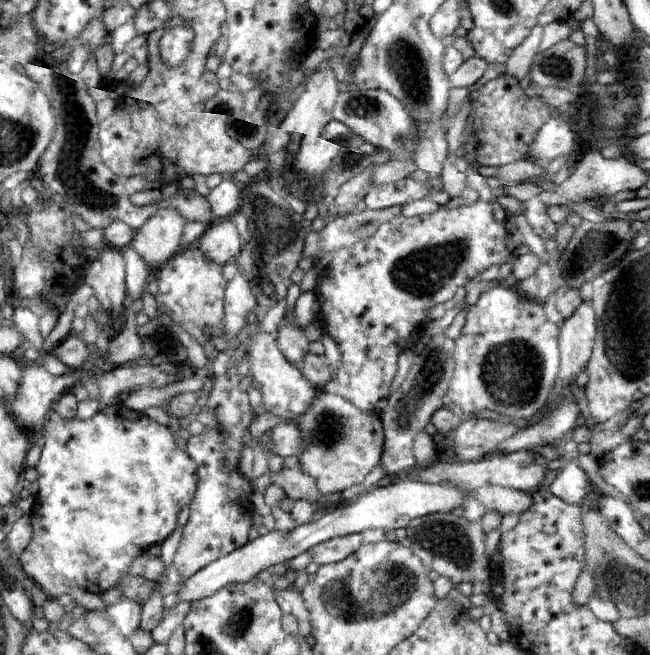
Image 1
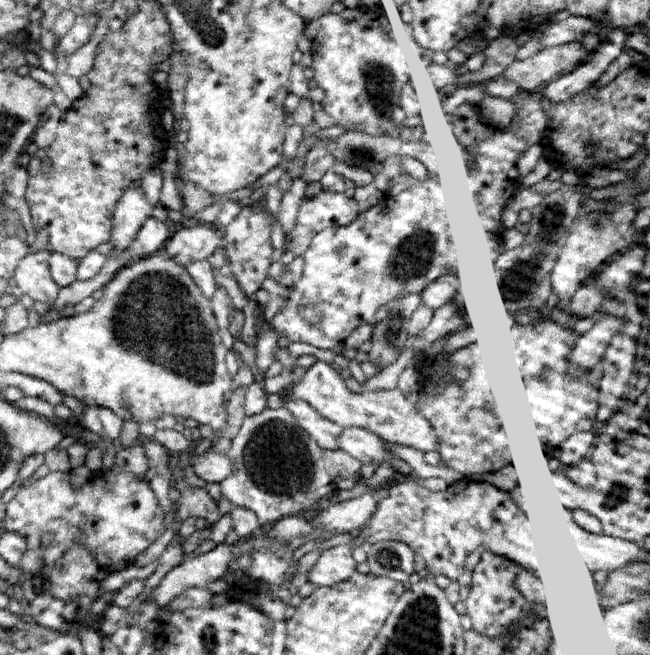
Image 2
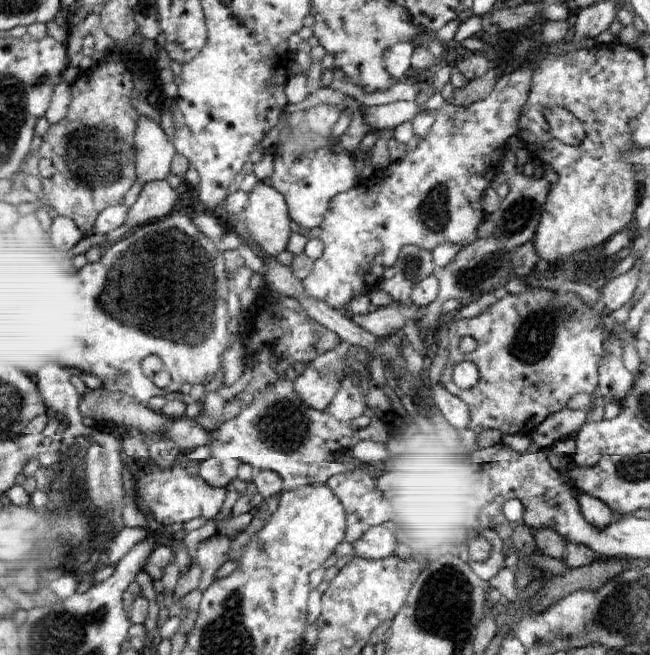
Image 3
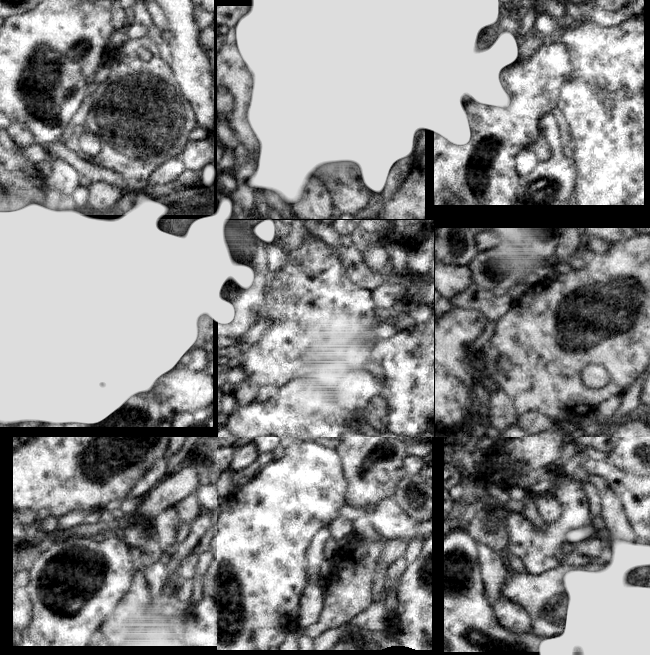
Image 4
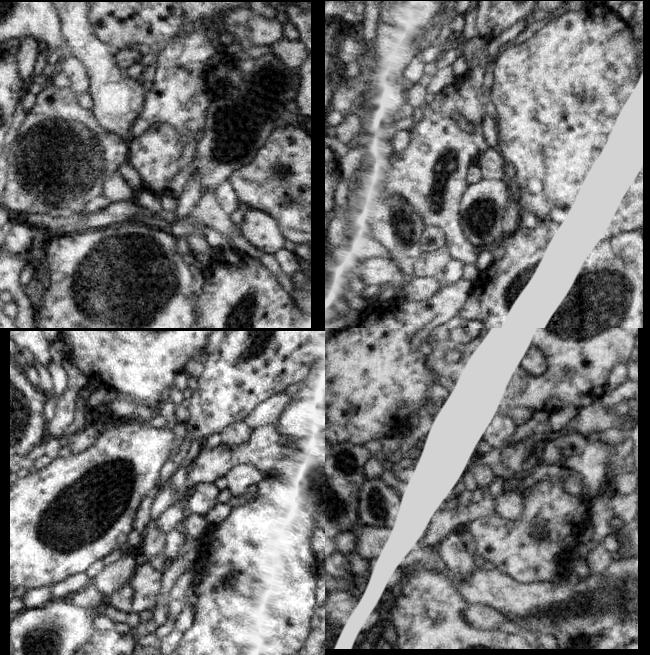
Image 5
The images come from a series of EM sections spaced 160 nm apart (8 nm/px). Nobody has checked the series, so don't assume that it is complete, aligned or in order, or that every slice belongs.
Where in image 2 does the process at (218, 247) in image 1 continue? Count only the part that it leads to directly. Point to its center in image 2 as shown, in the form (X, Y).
(197, 243)

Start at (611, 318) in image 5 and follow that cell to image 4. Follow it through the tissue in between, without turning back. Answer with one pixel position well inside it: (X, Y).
(609, 314)

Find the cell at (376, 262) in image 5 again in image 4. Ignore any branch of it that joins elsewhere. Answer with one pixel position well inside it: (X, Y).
(448, 281)

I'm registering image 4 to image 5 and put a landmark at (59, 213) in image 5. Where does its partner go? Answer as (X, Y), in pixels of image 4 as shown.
(135, 171)

